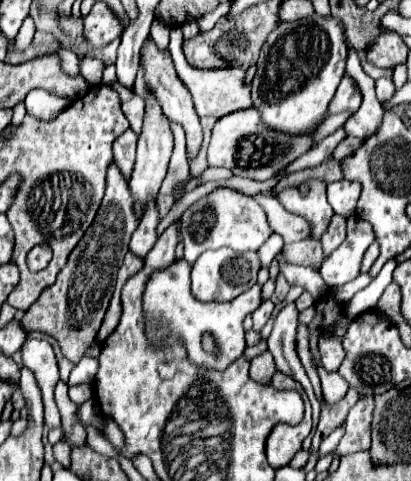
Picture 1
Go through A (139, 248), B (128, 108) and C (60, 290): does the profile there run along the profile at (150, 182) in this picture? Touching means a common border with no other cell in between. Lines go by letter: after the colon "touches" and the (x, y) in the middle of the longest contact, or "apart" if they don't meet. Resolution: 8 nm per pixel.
A: touches (147, 208)
B: touches (142, 120)
C: touches (130, 193)

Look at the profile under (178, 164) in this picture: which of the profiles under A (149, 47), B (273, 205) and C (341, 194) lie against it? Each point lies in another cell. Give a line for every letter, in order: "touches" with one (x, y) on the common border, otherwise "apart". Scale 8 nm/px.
A: touches (185, 134)
B: apart
C: apart

